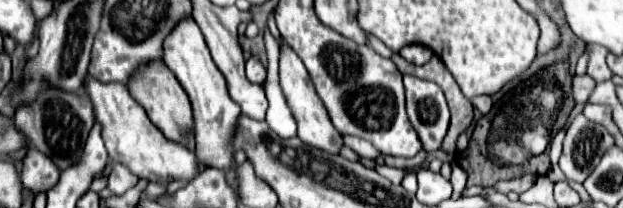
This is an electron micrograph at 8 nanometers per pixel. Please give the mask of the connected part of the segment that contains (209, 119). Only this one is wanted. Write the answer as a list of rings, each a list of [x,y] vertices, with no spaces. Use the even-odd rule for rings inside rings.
[[[186,19],[176,25],[176,29],[166,37],[164,41],[164,63],[168,65],[170,71],[174,71],[176,79],[188,93],[192,101],[192,111],[194,111],[194,125],[196,125],[196,157],[202,165],[220,169],[226,173],[228,185],[238,191],[238,163],[234,159],[236,147],[234,139],[238,133],[238,119],[242,115],[242,109],[230,99],[228,87],[224,81],[224,75],[218,71],[214,65],[210,51],[206,47],[206,41],[202,37],[200,27],[196,25],[194,19]]]

